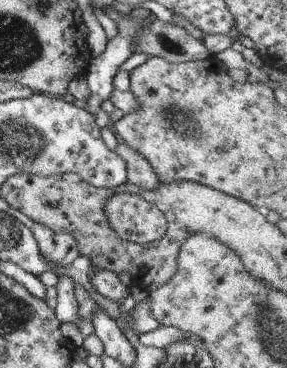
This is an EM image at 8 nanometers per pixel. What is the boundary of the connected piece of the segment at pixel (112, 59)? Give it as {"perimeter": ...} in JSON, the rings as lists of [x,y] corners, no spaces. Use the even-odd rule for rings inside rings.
{"perimeter":[[[153,16],[144,20],[122,19],[117,23],[118,33],[111,40],[106,41],[105,50],[97,58],[88,61],[88,67],[83,74],[89,97],[84,111],[91,116],[99,109],[101,103],[109,100],[113,91],[112,82],[116,75],[116,69],[133,51],[131,45],[138,36],[141,28],[151,25]]]}

